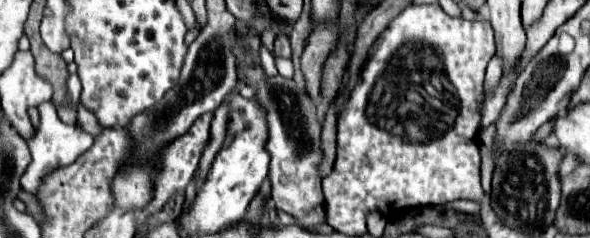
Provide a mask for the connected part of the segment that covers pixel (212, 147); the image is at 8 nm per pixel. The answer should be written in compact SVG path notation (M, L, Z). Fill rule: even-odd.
M223 102L217 110L215 110L215 118L211 122L211 140L209 146L205 148L201 162L199 162L199 178L197 178L197 188L203 182L203 176L207 174L207 170L211 168L211 162L215 160L215 154L219 152L219 148L223 146L225 140L225 128L227 128L227 104Z

